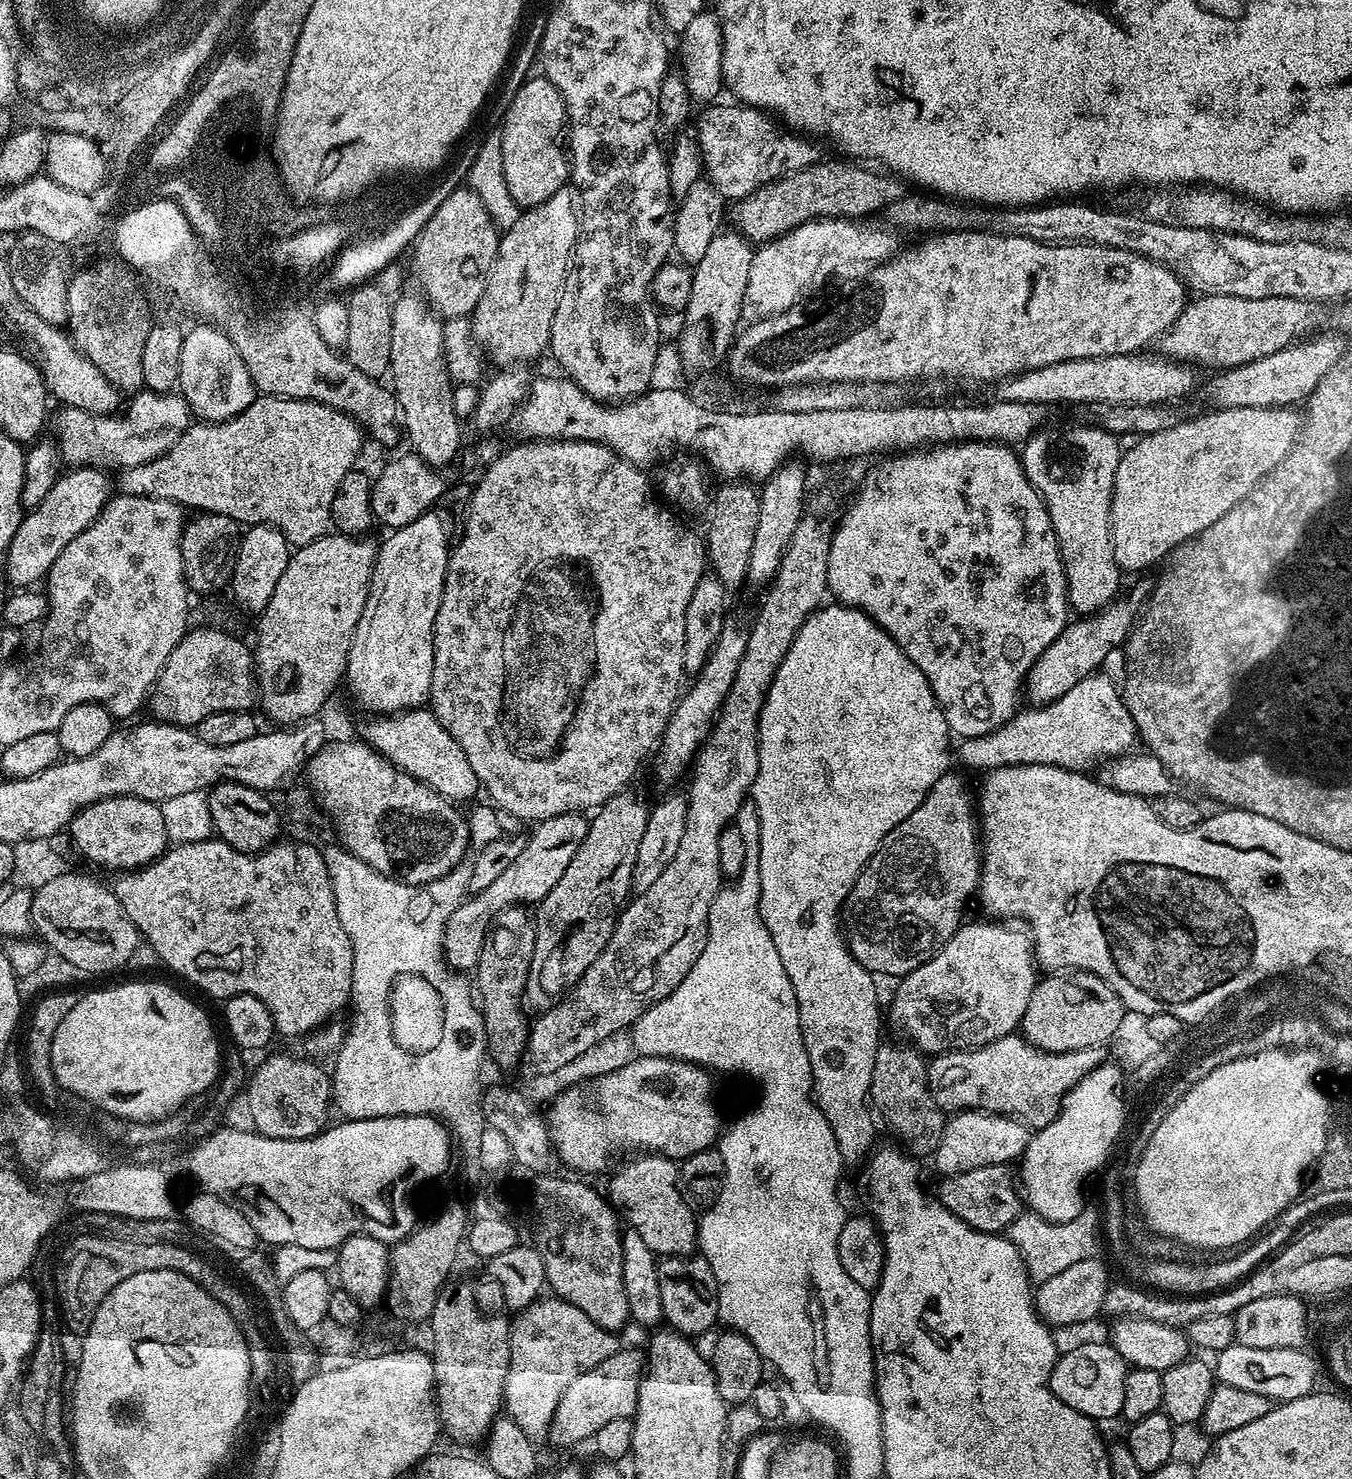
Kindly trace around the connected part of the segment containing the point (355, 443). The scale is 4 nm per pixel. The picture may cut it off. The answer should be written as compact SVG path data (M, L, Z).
M260 394L257 395L256 401L250 406L246 406L246 410L242 410L237 416L231 416L229 420L193 422L189 424L187 430L178 438L178 442L174 442L174 446L170 446L170 450L166 450L161 456L145 464L123 469L117 475L120 477L115 477L114 484L125 496L157 496L158 498L166 498L167 500L175 501L178 505L187 506L189 509L191 509L190 507L196 508L192 510L220 512L223 516L228 516L231 520L235 520L244 526L271 524L272 527L278 529L285 536L289 545L299 546L314 542L320 536L329 535L330 529L333 527L332 503L334 502L334 494L338 490L344 475L353 471L355 464L352 463L355 462L356 455L359 454L364 440L366 441L365 429L361 427L355 417L348 415L341 408L331 408L328 404L323 404L318 400L303 400L293 396Z

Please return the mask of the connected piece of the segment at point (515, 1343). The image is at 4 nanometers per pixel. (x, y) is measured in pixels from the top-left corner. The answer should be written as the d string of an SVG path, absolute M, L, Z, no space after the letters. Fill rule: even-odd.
M538 1298L510 1324L510 1366L503 1407L528 1437L543 1437L562 1392L574 1378L597 1366L618 1349L616 1336L596 1325L576 1305L559 1298Z

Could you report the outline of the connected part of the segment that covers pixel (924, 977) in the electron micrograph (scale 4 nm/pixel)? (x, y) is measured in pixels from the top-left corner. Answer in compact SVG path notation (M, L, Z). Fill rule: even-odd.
M992 918L983 919L976 920L973 924L968 924L969 922L961 923L959 930L954 934L954 938L950 938L950 942L946 942L946 946L942 946L942 950L935 952L926 963L915 968L913 972L908 973L897 983L900 985L897 986L896 997L892 1000L892 1016L896 1019L897 1026L909 1036L905 1037L925 1054L939 1054L961 1048L980 1048L983 1044L989 1044L1003 1036L1013 1035L1024 1023L1024 1015L1026 1014L1026 1006L1030 1002L1030 994L1036 989L1038 983L1038 975L1036 976L1038 968L1034 955L1033 937L1023 927L1017 926L1015 923L997 922Z

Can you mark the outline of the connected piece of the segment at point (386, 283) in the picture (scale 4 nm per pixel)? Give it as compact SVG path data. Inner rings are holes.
M401 261L392 262L371 280L355 287L346 298L348 310L348 338L345 351L352 364L373 378L387 373L390 366L390 345L393 333L392 308L403 295L406 274Z

